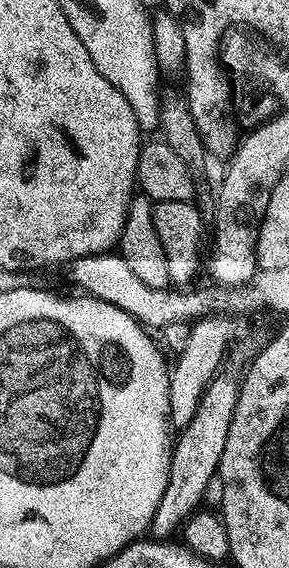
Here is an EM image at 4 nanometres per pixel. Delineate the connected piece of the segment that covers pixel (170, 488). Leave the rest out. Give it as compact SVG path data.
M216 375L209 387L201 395L201 403L197 407L197 415L185 428L178 430L171 451L171 467L169 483L165 487L165 495L161 495L161 503L151 520L150 536L157 541L167 541L180 532L187 524L191 514L200 508L203 496L207 493L211 481L216 480L219 471L219 460L225 451L225 439L229 439L229 423L233 423L233 411L237 407L239 385L226 381L223 375Z

